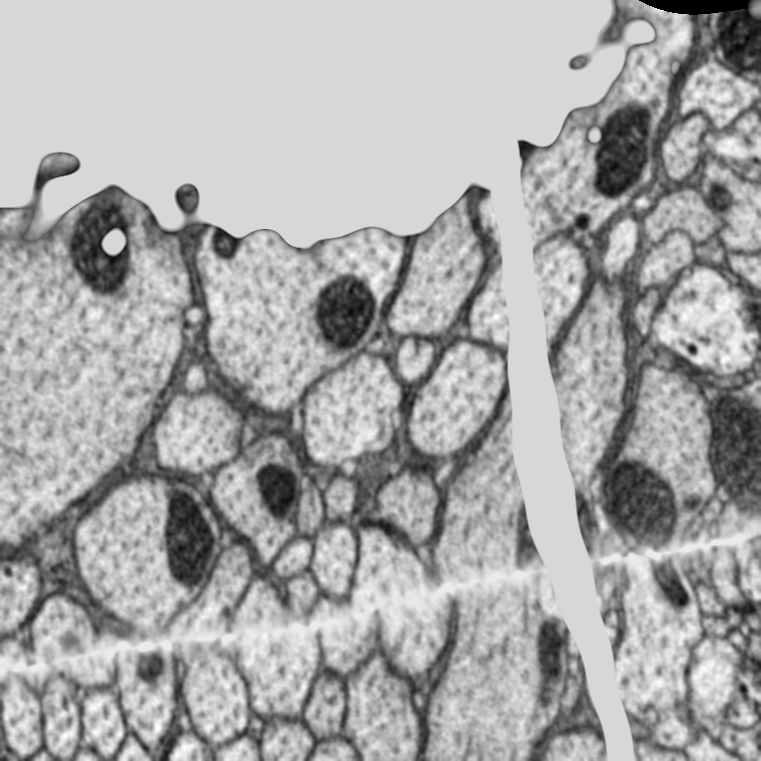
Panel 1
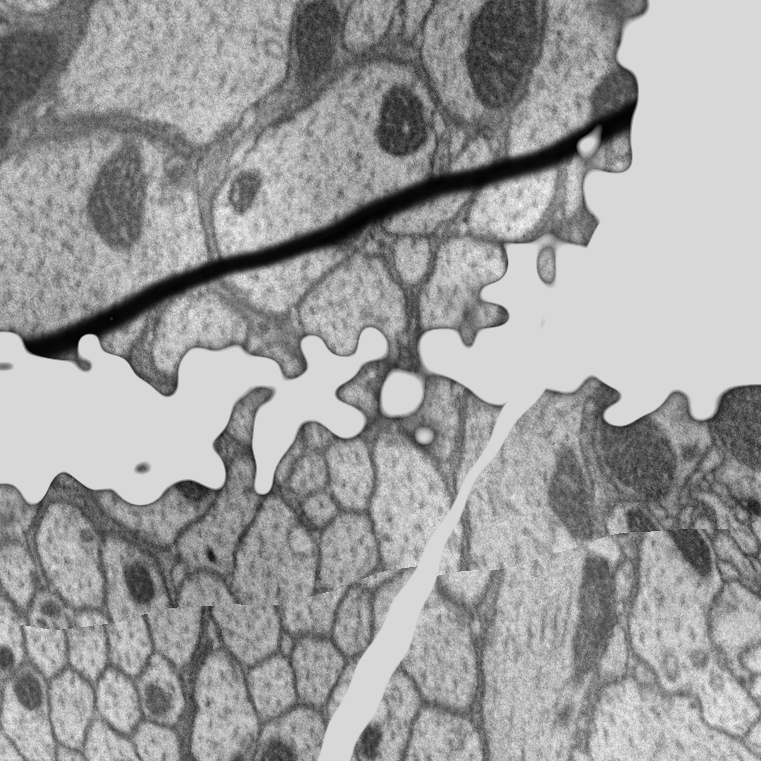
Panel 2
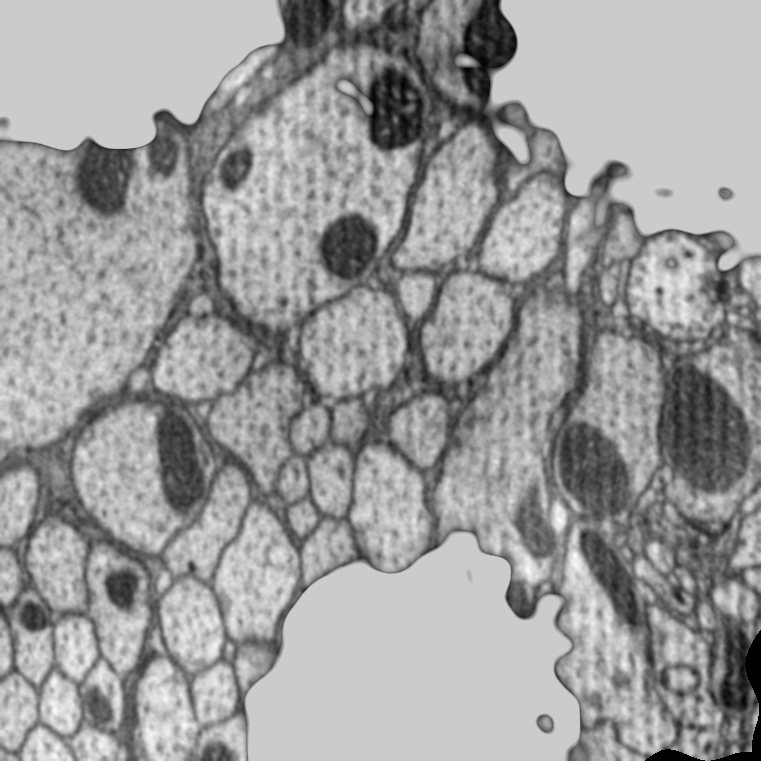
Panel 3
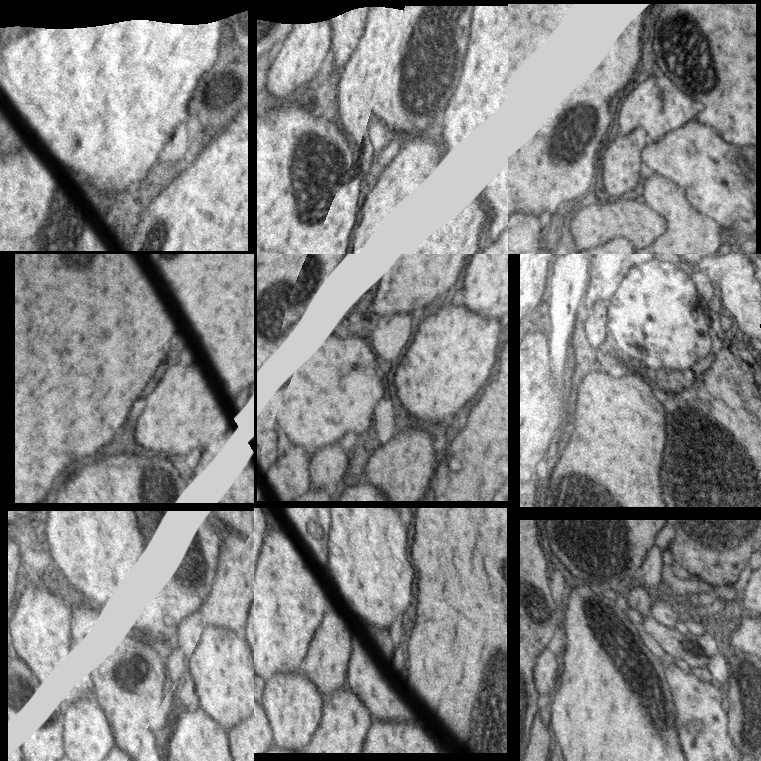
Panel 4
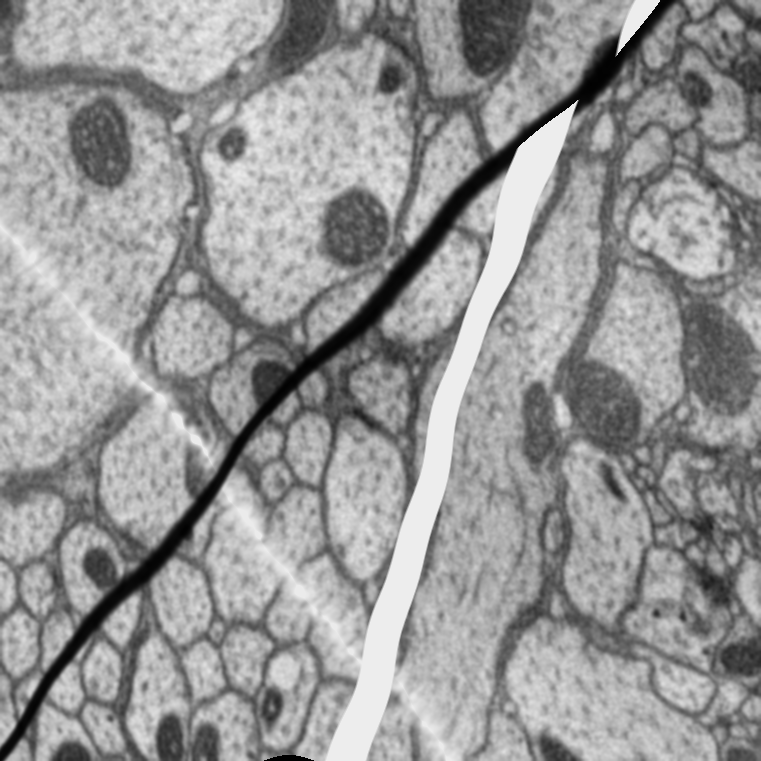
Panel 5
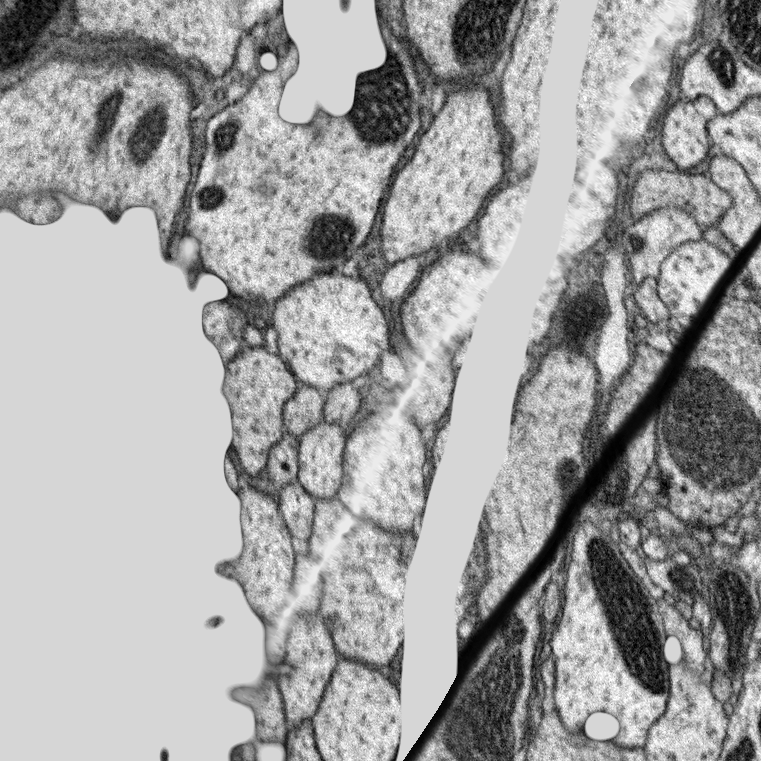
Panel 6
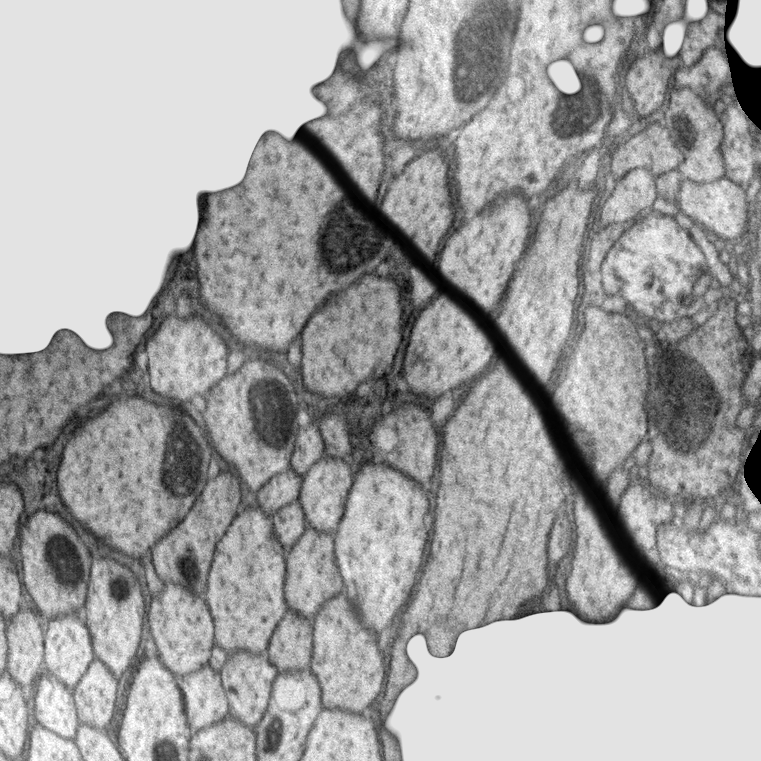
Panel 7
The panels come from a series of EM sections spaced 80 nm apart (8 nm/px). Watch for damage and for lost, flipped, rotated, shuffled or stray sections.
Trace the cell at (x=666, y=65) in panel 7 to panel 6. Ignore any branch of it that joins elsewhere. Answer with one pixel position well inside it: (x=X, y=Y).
(x=685, y=138)

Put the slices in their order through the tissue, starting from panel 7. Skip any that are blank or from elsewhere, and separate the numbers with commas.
7, 5, 1, 2, 3, 4, 6

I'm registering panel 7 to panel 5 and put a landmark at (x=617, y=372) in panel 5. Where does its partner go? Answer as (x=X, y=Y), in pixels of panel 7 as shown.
(x=575, y=423)

